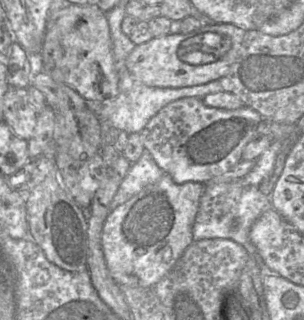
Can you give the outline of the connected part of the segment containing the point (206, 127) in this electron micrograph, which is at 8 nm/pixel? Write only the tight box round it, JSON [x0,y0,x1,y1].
[140,97,262,184]

